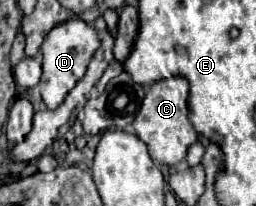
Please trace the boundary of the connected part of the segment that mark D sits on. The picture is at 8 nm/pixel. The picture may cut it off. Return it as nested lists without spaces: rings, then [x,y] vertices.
[[[71,18],[63,24],[57,24],[45,36],[45,42],[41,48],[41,52],[43,52],[43,76],[41,76],[39,88],[41,88],[43,102],[47,104],[49,110],[55,110],[63,104],[69,90],[77,84],[79,78],[83,78],[87,64],[93,58],[93,54],[99,50],[99,46],[101,46],[101,40],[97,36],[95,28],[91,24],[85,24],[79,18]]]

